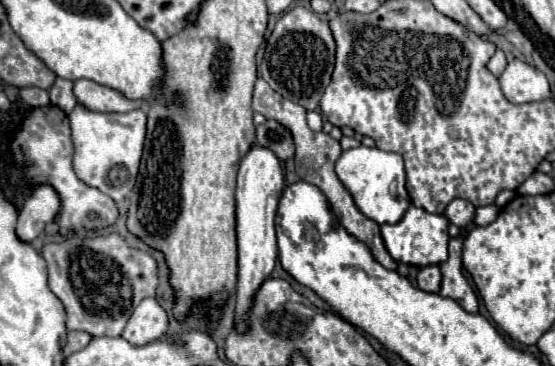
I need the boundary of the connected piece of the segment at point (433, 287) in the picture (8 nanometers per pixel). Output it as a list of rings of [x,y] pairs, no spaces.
[[[427,265],[417,273],[417,287],[429,293],[437,293],[441,287],[441,271],[437,265]]]

